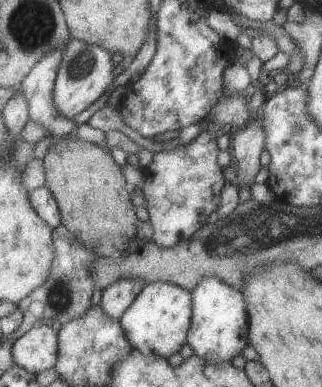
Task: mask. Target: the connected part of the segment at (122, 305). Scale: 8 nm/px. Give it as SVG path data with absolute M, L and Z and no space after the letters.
M119 279L102 289L99 308L113 321L119 321L123 311L133 303L141 291L141 282L135 279Z

